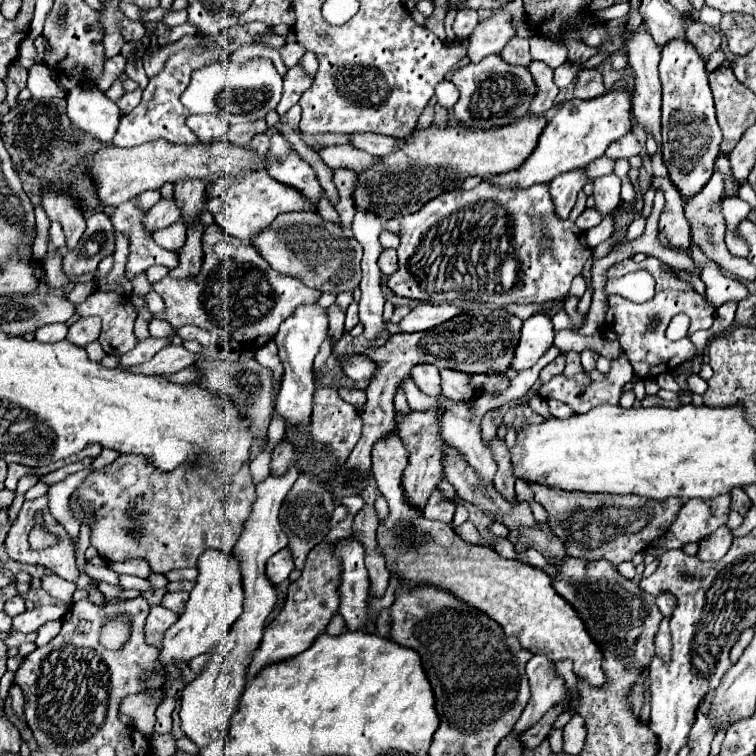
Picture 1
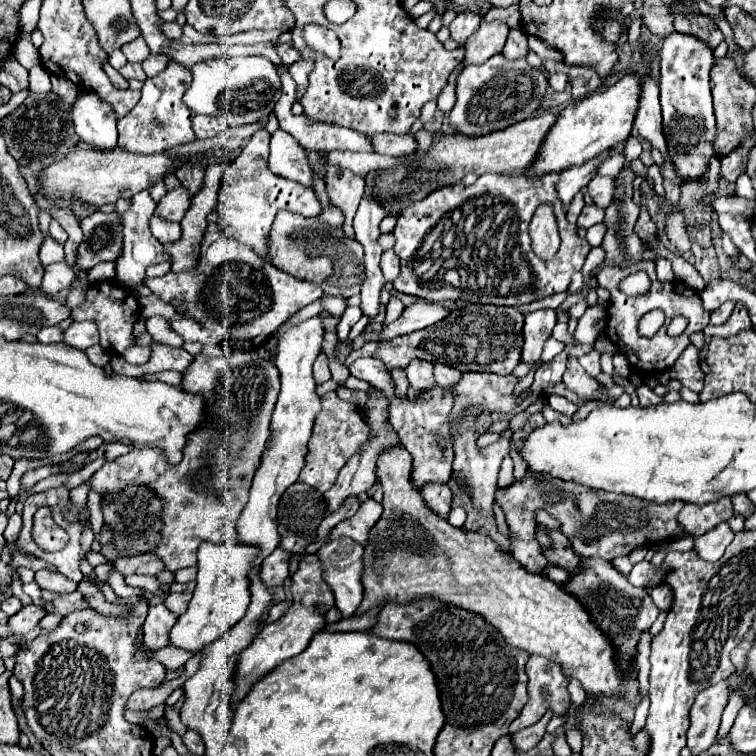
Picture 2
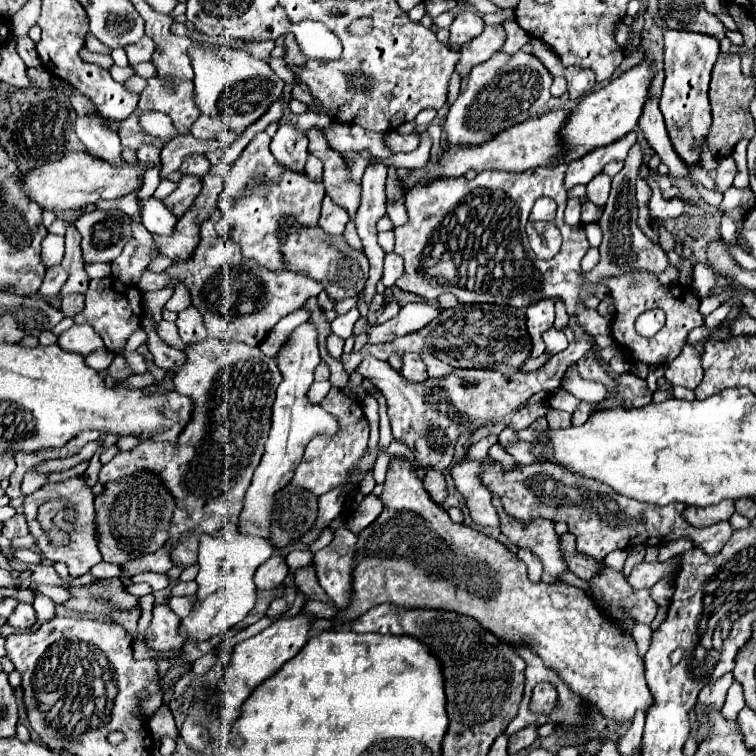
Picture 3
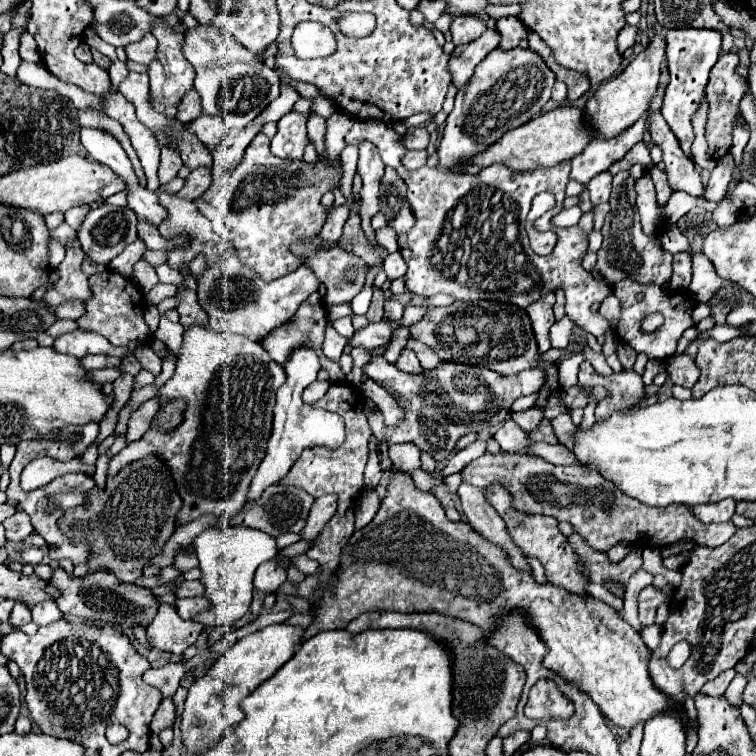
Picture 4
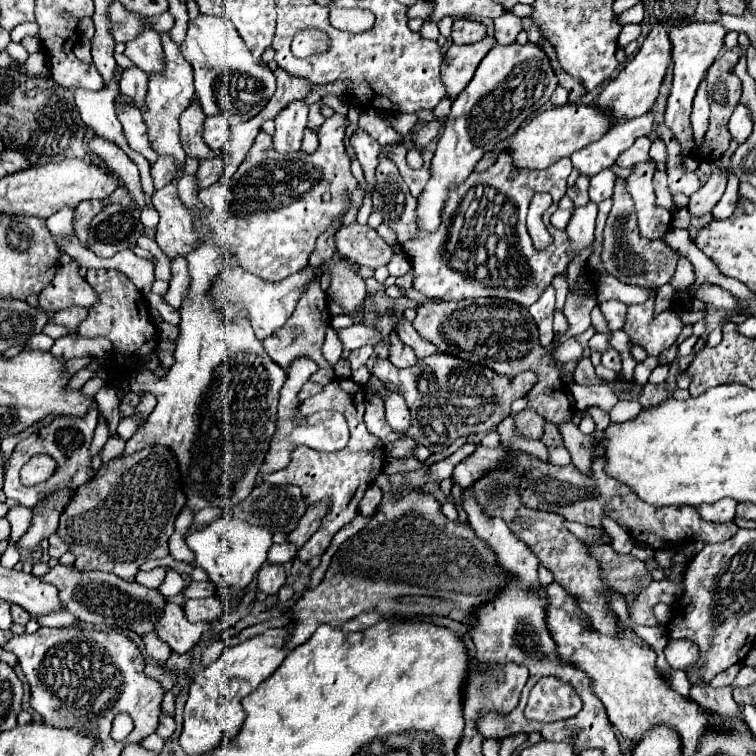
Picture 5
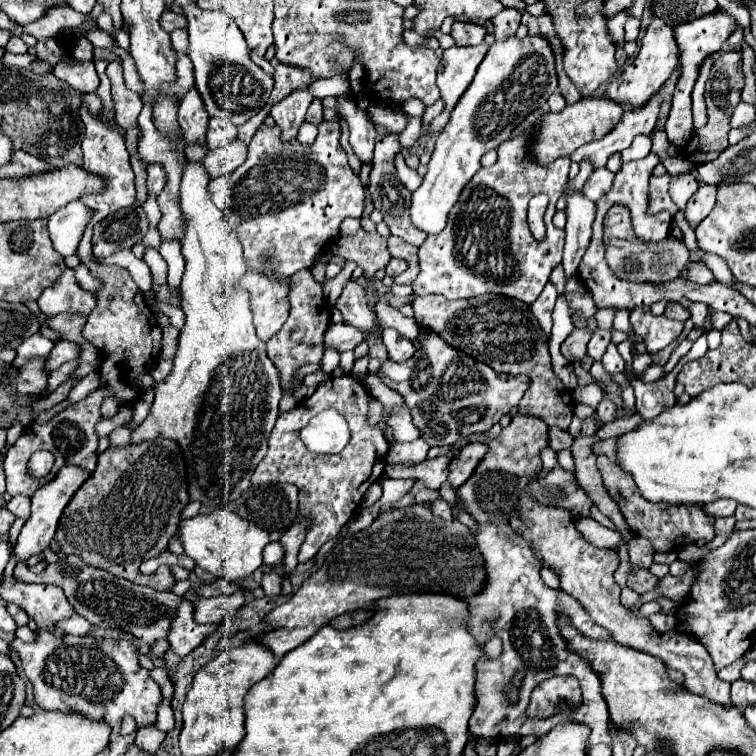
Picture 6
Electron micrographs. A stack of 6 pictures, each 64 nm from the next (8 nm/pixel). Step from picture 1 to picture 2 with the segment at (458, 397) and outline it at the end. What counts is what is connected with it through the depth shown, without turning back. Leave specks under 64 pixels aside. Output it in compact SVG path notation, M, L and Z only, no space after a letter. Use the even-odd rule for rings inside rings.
M434 364L434 378L436 378L436 384L444 388L448 384L456 384L456 380L460 380L460 372L446 364Z

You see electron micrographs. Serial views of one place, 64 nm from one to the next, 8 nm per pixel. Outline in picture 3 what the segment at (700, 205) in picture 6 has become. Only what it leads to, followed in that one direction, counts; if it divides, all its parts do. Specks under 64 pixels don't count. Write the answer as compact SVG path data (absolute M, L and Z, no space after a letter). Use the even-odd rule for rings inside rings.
M726 156L720 160L718 168L716 168L716 178L714 178L714 188L716 192L726 192L732 186L732 180L736 176L736 164L732 160L732 156Z

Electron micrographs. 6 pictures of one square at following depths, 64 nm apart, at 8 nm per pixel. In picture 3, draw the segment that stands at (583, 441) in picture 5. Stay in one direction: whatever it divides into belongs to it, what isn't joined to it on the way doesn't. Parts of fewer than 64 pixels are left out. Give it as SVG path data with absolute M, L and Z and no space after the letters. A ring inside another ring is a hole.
M550 410L550 412L546 412L546 420L548 420L548 424L550 424L552 430L562 430L562 428L568 428L568 426L570 426L568 412Z

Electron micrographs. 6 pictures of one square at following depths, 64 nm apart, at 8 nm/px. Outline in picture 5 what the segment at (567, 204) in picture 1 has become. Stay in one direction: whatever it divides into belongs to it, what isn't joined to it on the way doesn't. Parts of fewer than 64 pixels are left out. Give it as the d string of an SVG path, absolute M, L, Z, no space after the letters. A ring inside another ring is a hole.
M646 112L644 116L632 120L620 120L614 124L598 142L592 142L570 156L572 164L580 170L580 174L594 176L596 172L610 168L618 154L634 144L636 138L648 136L654 126L654 114Z

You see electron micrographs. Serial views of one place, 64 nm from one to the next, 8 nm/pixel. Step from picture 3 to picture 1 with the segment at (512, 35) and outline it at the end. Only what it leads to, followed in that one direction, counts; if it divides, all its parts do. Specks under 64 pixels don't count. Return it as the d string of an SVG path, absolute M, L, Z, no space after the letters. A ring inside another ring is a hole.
M512 36L510 42L504 46L504 50L500 52L502 60L508 64L522 64L528 66L530 64L530 52L528 52L528 40L520 38L520 36Z

